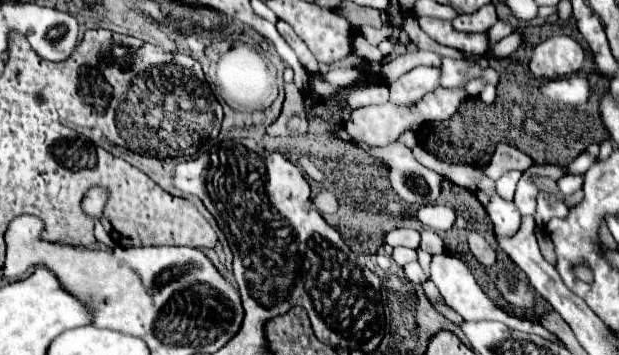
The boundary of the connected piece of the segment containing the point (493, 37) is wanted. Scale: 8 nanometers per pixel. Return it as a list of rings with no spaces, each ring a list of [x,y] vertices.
[[[496,22],[486,34],[488,34],[488,52],[492,52],[494,44],[500,42],[504,36],[508,36],[512,32],[512,26],[506,22]]]

